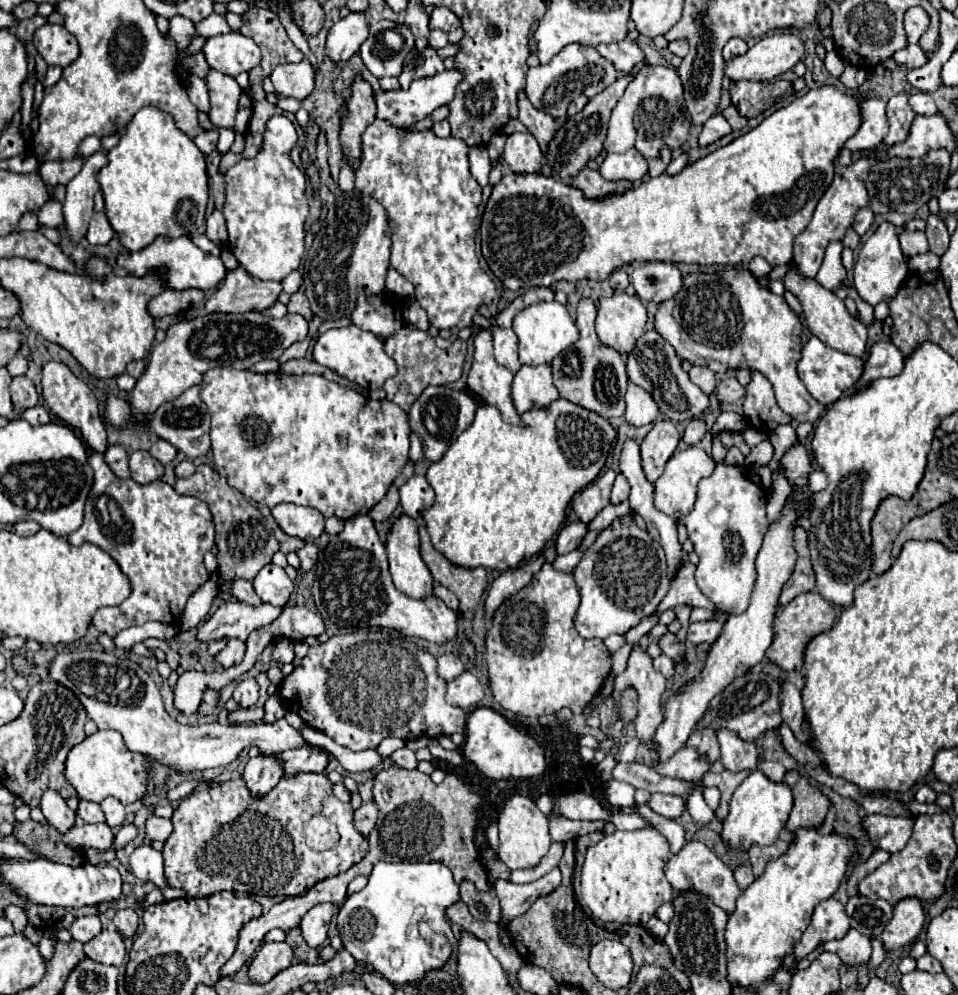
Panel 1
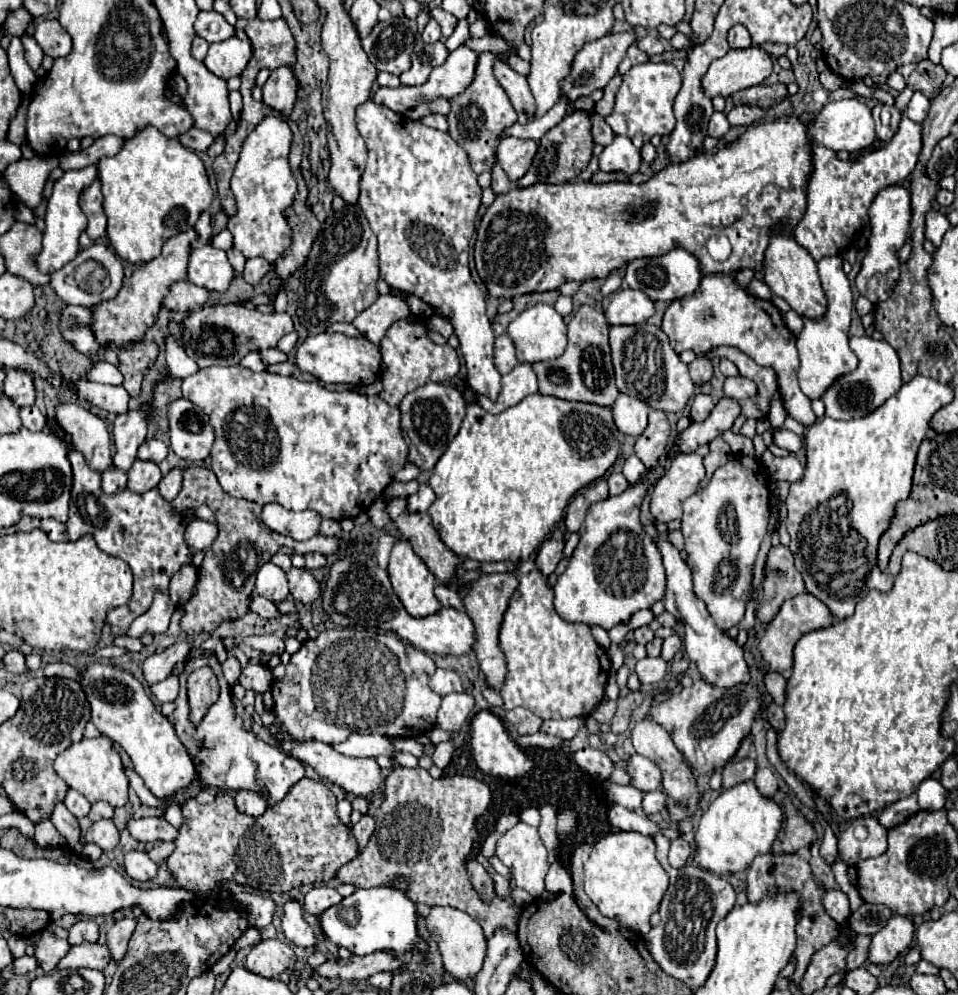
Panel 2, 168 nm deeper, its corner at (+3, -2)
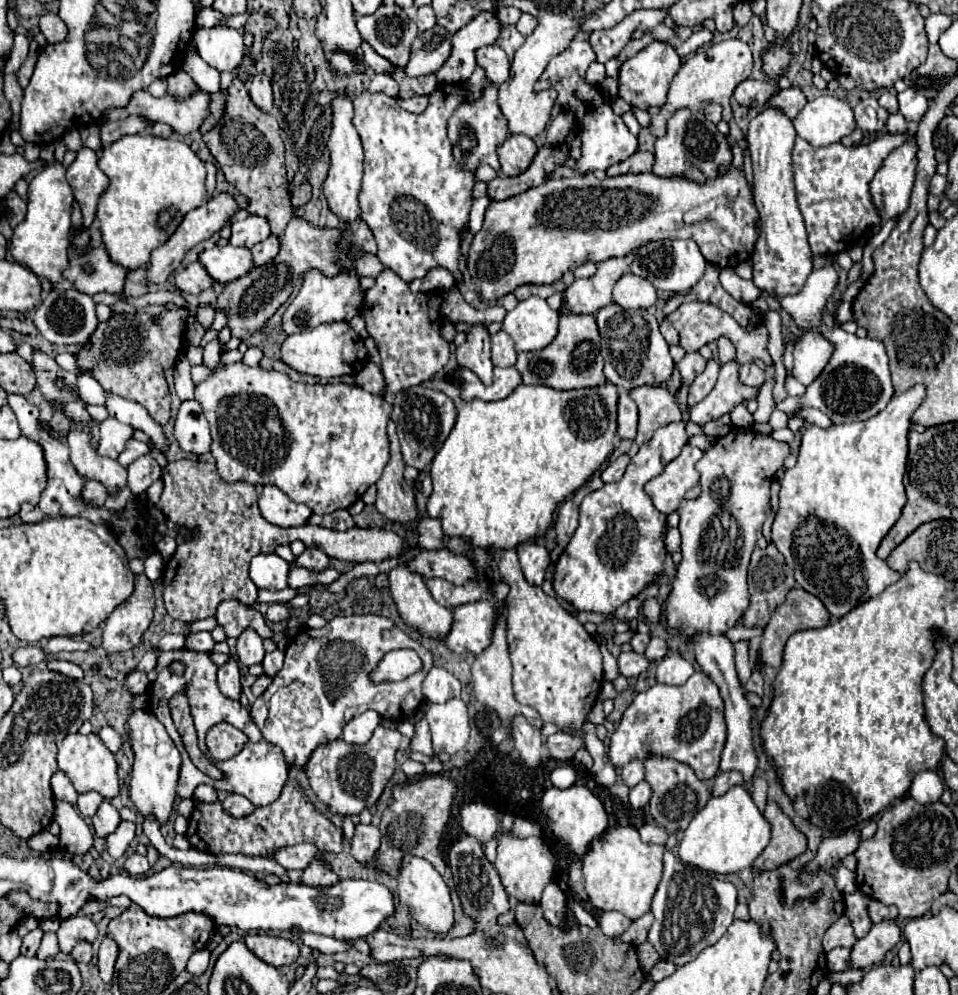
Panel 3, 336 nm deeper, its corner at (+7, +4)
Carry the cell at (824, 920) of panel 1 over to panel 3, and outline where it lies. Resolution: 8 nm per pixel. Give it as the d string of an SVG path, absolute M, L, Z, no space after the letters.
M843 865L837 867L835 871L835 883L837 883L837 889L843 893L843 895L849 895L849 893L855 893L857 891L857 885L855 885L855 873L845 869Z

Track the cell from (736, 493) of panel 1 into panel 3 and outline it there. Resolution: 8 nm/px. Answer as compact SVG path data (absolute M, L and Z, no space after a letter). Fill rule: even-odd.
M731 429L729 435L715 441L711 449L707 449L697 463L697 471L701 473L701 495L693 501L683 499L679 503L679 531L681 531L681 553L683 561L677 567L677 575L673 581L673 589L665 607L665 625L671 631L679 631L685 639L691 637L695 631L709 631L709 633L725 633L733 627L749 605L747 593L747 569L753 547L757 545L757 537L761 535L761 525L769 515L769 487L773 475L783 465L785 457L789 455L789 445L773 441L769 437L759 437L749 429ZM715 549L735 549L735 559L717 557Z

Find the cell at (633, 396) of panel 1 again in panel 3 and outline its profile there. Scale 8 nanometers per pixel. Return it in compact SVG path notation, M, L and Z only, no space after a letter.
M619 391L617 405L617 435L623 439L635 439L637 433L637 405L627 391Z

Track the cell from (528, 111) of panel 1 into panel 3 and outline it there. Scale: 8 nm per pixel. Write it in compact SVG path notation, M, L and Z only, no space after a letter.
M485 45L485 47L477 49L477 63L485 69L487 77L497 85L509 81L509 77L511 77L509 59L499 45Z

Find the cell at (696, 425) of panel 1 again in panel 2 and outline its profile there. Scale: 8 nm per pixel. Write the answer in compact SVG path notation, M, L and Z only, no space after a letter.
M699 393L691 399L691 421L705 421L707 415L711 413L711 409L715 407L711 395L705 395L705 393Z

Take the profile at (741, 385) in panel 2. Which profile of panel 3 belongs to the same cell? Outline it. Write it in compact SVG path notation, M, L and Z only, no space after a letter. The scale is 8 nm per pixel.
M741 365L739 367L739 381L749 387L761 387L765 383L765 371L759 365Z

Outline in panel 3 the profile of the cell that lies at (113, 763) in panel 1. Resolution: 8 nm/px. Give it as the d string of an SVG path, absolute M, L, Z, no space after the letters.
M89 733L89 735L69 735L59 747L57 753L57 765L59 769L71 779L73 787L77 793L87 793L87 791L97 791L105 799L113 799L119 795L119 775L117 775L117 763L113 753L105 747L105 743L99 739L99 735Z

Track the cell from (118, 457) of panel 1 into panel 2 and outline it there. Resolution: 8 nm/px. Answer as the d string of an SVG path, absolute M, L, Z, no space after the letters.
M113 467L113 469L109 469L109 471L105 471L101 475L101 489L105 493L119 493L119 491L123 491L125 483L127 483L127 475L125 475L125 471L121 471L117 467Z

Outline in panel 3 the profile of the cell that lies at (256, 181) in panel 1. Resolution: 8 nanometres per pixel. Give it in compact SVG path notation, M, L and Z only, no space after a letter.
M249 215L243 221L231 223L231 243L235 247L253 247L255 243L261 243L271 237L271 229L267 219L261 219L257 215Z

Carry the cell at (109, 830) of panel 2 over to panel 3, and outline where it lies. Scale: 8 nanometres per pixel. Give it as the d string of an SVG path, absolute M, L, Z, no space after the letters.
M103 801L97 813L93 815L93 829L99 837L107 837L117 829L119 821L121 821L119 811L109 801Z

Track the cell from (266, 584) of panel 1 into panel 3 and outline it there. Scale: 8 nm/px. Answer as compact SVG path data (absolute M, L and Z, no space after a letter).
M275 553L253 557L249 569L249 577L257 585L257 589L269 589L269 591L285 589L287 573L289 573L289 563Z

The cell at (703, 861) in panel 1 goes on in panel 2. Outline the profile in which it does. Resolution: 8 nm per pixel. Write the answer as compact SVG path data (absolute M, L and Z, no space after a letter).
M677 837L671 841L671 847L669 847L669 863L673 867L683 867L687 863L687 857L691 855L691 847L687 845L687 841L683 837Z

